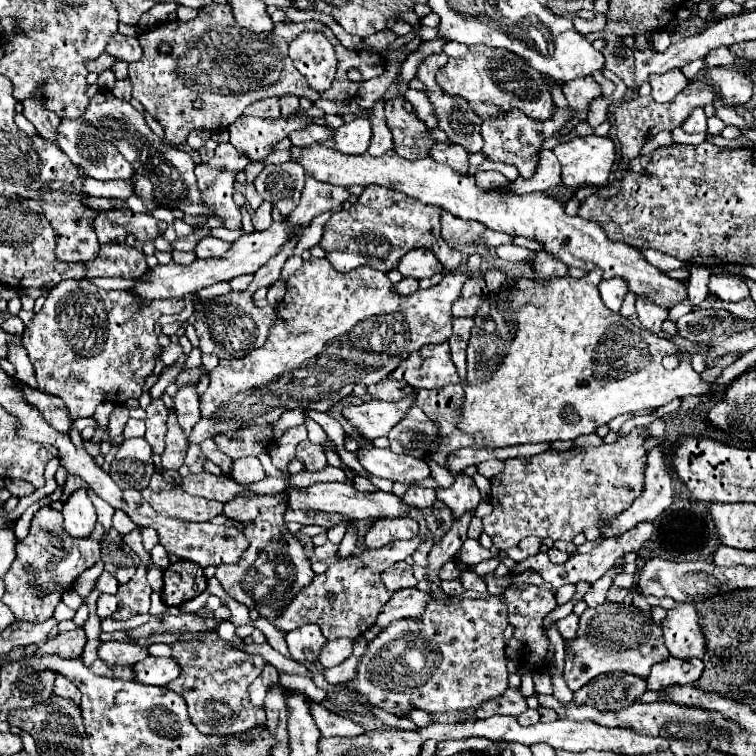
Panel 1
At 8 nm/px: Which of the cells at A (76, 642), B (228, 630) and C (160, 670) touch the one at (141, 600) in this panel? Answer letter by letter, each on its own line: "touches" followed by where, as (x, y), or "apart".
A: apart
B: apart
C: apart

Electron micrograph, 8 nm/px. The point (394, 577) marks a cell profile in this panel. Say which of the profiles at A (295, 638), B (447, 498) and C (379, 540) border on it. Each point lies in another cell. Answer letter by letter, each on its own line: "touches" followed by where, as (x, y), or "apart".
A: apart
B: apart
C: apart

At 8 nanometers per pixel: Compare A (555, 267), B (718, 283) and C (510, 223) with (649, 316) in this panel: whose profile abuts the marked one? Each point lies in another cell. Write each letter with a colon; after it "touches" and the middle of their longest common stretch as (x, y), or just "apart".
A: apart
B: apart
C: touches (653, 301)

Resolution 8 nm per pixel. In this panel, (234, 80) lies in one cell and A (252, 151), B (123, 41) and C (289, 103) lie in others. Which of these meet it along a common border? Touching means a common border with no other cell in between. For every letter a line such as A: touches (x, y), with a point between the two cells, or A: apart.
A: touches (234, 121)
B: touches (142, 51)
C: touches (290, 94)

